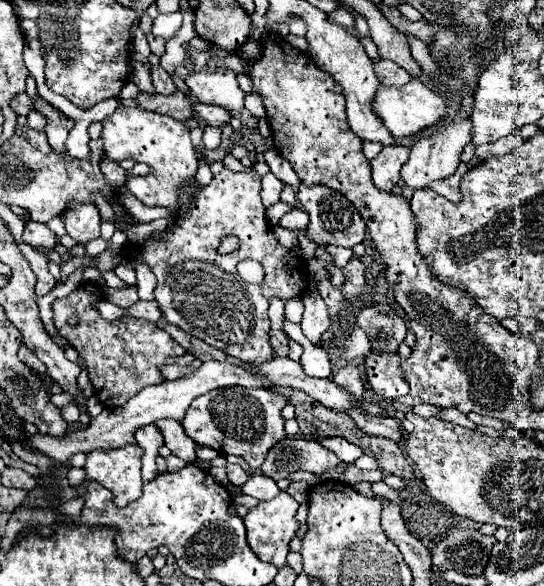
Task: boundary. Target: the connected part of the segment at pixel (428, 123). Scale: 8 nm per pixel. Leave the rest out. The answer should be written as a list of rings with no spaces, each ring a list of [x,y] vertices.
[[[412,79],[404,87],[380,85],[374,97],[374,113],[384,121],[384,125],[390,129],[394,137],[410,137],[442,121],[446,117],[446,103],[440,95],[430,91],[422,81]]]

